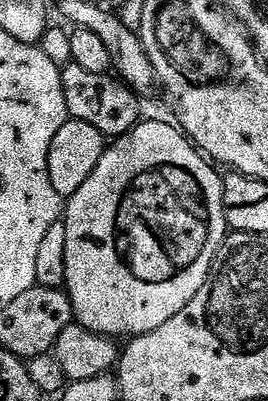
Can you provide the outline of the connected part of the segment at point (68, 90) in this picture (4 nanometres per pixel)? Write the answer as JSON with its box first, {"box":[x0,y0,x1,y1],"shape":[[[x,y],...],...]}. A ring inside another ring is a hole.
{"box":[61,61,142,139],"shape":[[[70,61],[61,71],[63,80],[63,100],[67,100],[67,112],[74,122],[86,122],[91,128],[99,128],[106,139],[122,138],[128,130],[133,130],[142,121],[142,99],[130,86],[112,73],[87,72],[79,64]]]}

